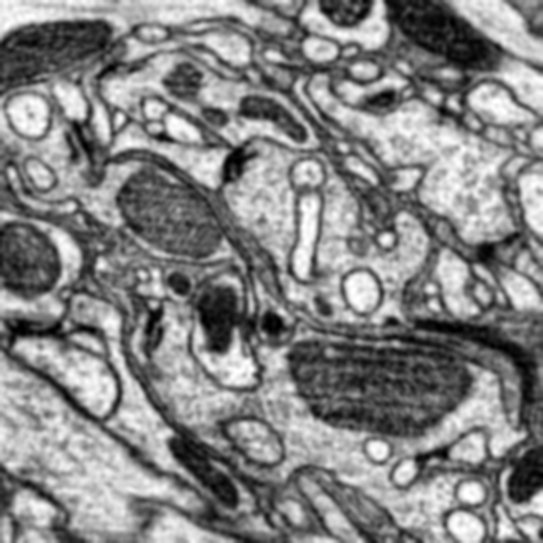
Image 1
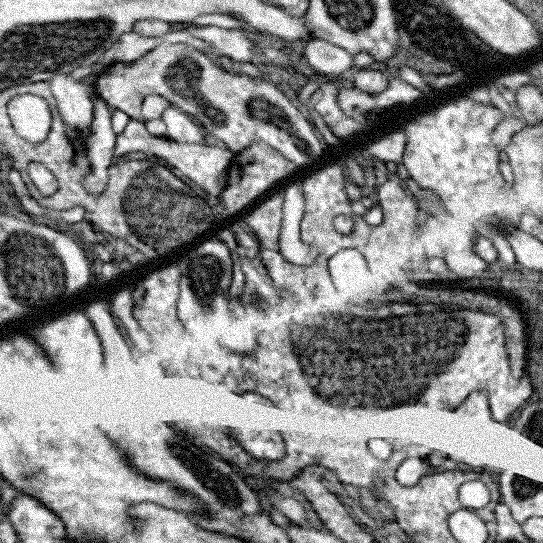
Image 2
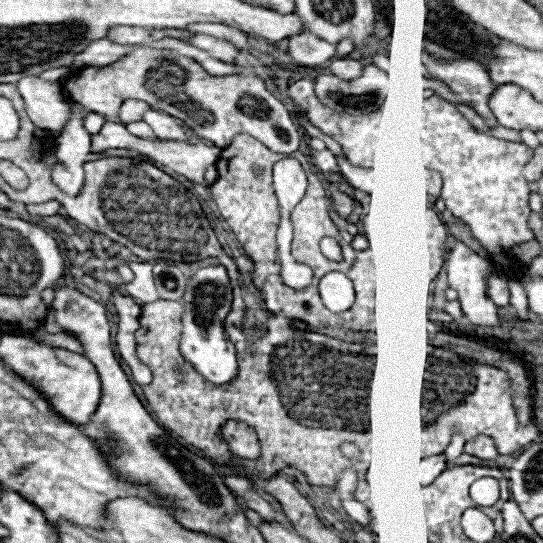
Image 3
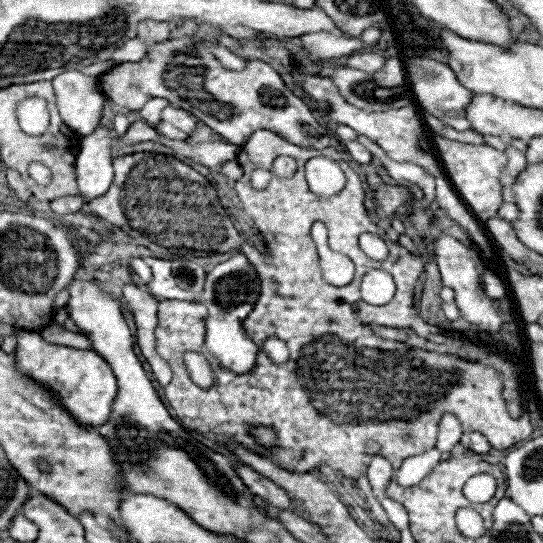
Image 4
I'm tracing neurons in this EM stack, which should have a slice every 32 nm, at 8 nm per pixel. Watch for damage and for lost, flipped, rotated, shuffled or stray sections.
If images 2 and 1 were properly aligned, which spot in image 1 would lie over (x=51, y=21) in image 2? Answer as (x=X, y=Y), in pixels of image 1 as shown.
(x=52, y=23)

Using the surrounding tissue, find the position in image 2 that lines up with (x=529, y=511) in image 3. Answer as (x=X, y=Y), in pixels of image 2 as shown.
(x=520, y=513)

